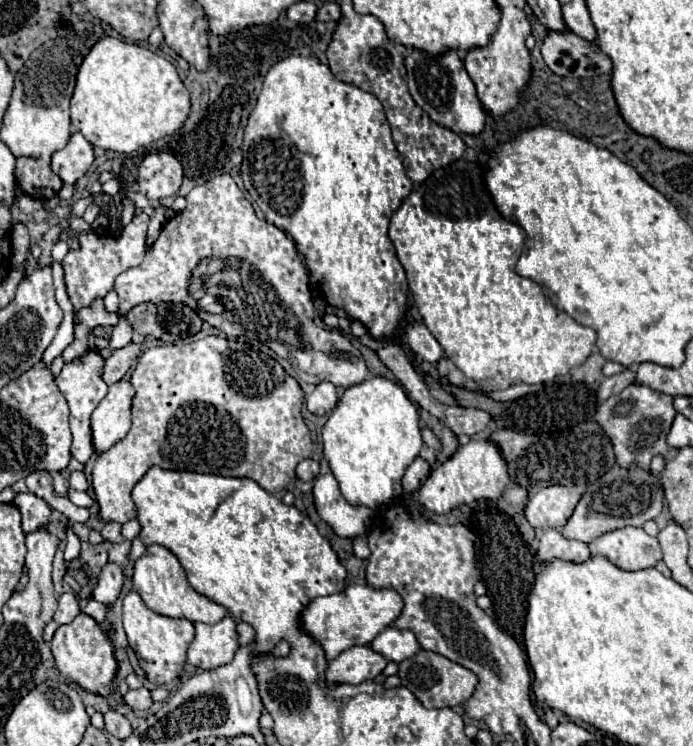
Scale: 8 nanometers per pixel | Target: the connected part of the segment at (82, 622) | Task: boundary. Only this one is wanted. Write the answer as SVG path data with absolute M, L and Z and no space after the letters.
M80 612L74 618L74 622L60 626L56 630L50 646L52 646L52 654L56 658L56 666L68 682L72 682L92 694L100 694L100 696L108 696L116 690L116 676L118 676L120 662L116 658L114 644L106 636L106 632L98 626L98 622L94 618L90 618L88 614Z

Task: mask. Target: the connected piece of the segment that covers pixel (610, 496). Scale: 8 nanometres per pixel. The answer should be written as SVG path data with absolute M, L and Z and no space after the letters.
M640 466L610 468L596 484L588 486L586 494L580 498L572 518L562 528L566 538L582 540L590 544L598 536L624 528L624 526L642 526L648 520L654 520L664 508L664 488L660 480L650 472L642 470Z

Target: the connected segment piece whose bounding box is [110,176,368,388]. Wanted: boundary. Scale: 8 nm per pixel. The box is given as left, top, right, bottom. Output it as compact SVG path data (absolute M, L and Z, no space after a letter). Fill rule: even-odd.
M216 176L210 182L196 186L186 196L186 202L188 202L186 210L168 220L168 224L164 224L160 238L156 240L154 248L146 252L144 262L136 268L122 272L116 278L114 290L120 296L120 306L118 306L120 320L113 327L110 346L118 350L132 342L133 329L126 320L126 314L134 306L142 302L182 302L194 308L204 322L210 322L214 328L220 328L228 336L246 336L252 340L260 340L280 358L290 358L294 366L300 366L298 376L308 384L320 384L326 380L338 388L360 384L368 376L368 368L360 350L354 348L352 342L344 338L340 332L324 330L314 324L314 304L308 288L308 272L298 256L294 242L286 238L286 234L280 228L256 216L252 204L240 192L240 188L230 176ZM206 258L224 258L224 264L216 272L212 272L208 280L206 280Z

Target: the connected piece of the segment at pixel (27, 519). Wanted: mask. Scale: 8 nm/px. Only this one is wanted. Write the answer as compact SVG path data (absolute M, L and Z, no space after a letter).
M30 492L16 494L14 506L22 514L24 532L36 532L40 528L48 528L52 508L42 498L38 498L36 494L30 494Z

